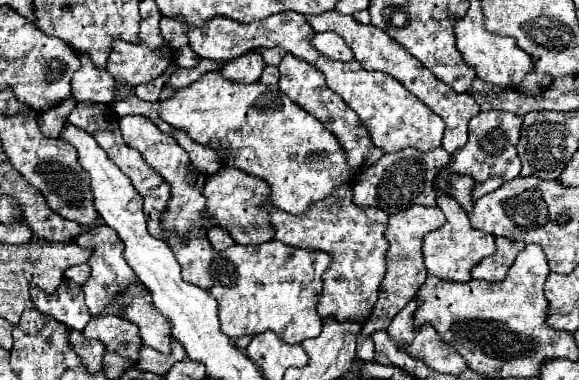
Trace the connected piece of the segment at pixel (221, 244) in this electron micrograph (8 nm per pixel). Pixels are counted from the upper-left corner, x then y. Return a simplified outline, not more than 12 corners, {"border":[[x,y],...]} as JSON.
{"border":[[222,227],[208,231],[212,249],[224,251],[234,239]]}

